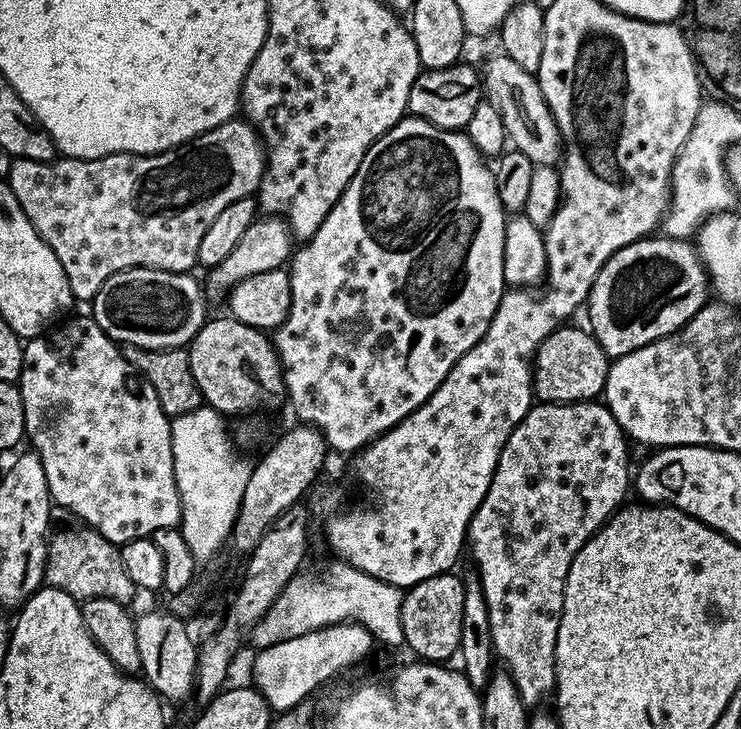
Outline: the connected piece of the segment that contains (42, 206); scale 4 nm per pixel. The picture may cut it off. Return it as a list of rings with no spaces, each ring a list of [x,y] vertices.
[[[233,118],[222,122],[222,126],[214,126],[214,130],[204,132],[193,140],[187,140],[185,144],[179,144],[177,148],[171,148],[165,152],[155,152],[149,156],[139,156],[133,152],[119,152],[93,160],[74,160],[71,158],[53,158],[50,160],[26,160],[13,159],[6,177],[14,198],[18,198],[18,206],[26,214],[26,218],[34,226],[34,230],[58,254],[58,262],[62,262],[62,270],[66,270],[66,278],[70,282],[70,290],[77,301],[90,302],[98,294],[102,282],[122,270],[131,268],[153,268],[154,270],[166,270],[167,272],[191,273],[197,267],[198,246],[202,243],[202,237],[218,213],[226,210],[230,202],[238,202],[238,198],[252,196],[259,189],[260,180],[264,176],[266,167],[266,149],[253,125],[244,118]]]

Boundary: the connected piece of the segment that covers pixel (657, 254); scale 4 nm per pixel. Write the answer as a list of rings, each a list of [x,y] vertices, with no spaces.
[[[653,234],[618,250],[609,258],[606,266],[602,266],[598,278],[594,278],[594,286],[586,301],[587,323],[605,354],[615,358],[674,334],[686,322],[694,319],[698,310],[702,310],[709,300],[708,271],[704,269],[699,251],[688,240],[672,240],[663,234]]]

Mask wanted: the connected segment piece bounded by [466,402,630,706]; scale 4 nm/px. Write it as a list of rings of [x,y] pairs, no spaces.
[[[581,402],[579,404],[545,404],[533,403],[528,413],[518,422],[518,426],[506,438],[506,446],[502,446],[502,454],[496,463],[496,469],[492,475],[490,486],[473,514],[472,521],[468,524],[466,537],[467,547],[472,548],[472,560],[476,563],[475,575],[482,582],[482,590],[486,598],[486,610],[490,610],[490,634],[492,635],[492,650],[497,661],[500,660],[503,667],[512,676],[514,686],[522,698],[525,706],[540,706],[544,699],[553,695],[556,687],[556,639],[558,638],[558,626],[560,615],[564,609],[564,587],[570,566],[582,550],[582,546],[594,533],[616,513],[617,508],[625,503],[624,495],[630,492],[630,468],[628,472],[628,447],[630,441],[618,426],[614,414],[610,414],[607,404],[603,402]]]

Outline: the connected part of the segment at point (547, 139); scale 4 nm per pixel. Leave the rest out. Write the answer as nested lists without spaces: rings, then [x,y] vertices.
[[[497,54],[482,67],[482,88],[498,114],[502,114],[502,126],[506,126],[506,134],[515,151],[526,154],[526,158],[537,166],[552,166],[561,159],[560,131],[533,73],[522,70],[514,58]]]

